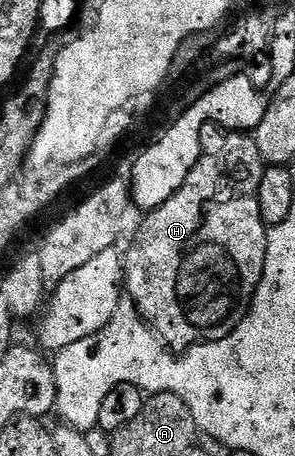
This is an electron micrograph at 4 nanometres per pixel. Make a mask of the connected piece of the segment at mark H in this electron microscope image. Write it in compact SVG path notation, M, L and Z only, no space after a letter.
M231 132L226 137L220 154L204 153L173 197L140 221L133 234L135 243L125 250L126 297L133 300L160 343L175 352L225 340L225 336L233 333L250 312L251 301L265 272L269 227L261 220L261 208L257 204L257 188L261 188L265 163L254 137L243 132Z

